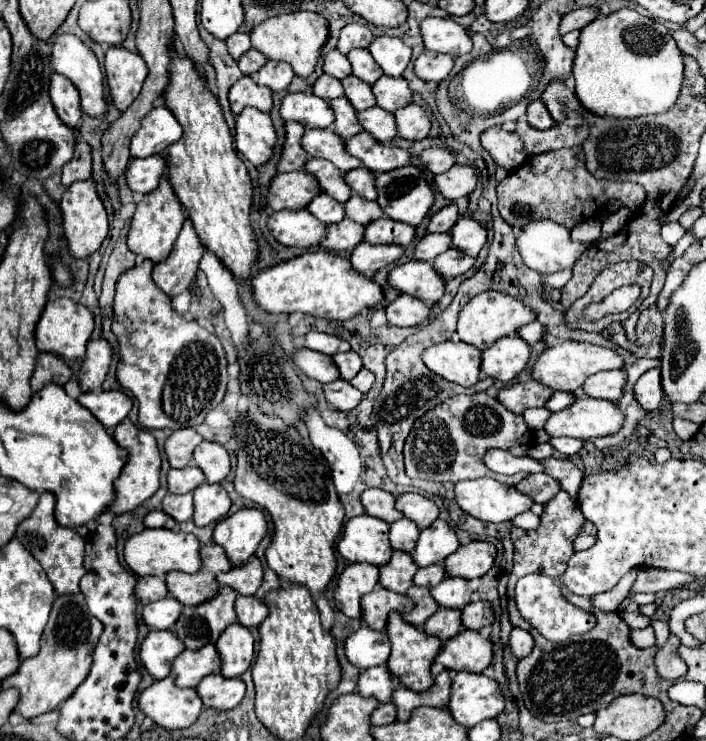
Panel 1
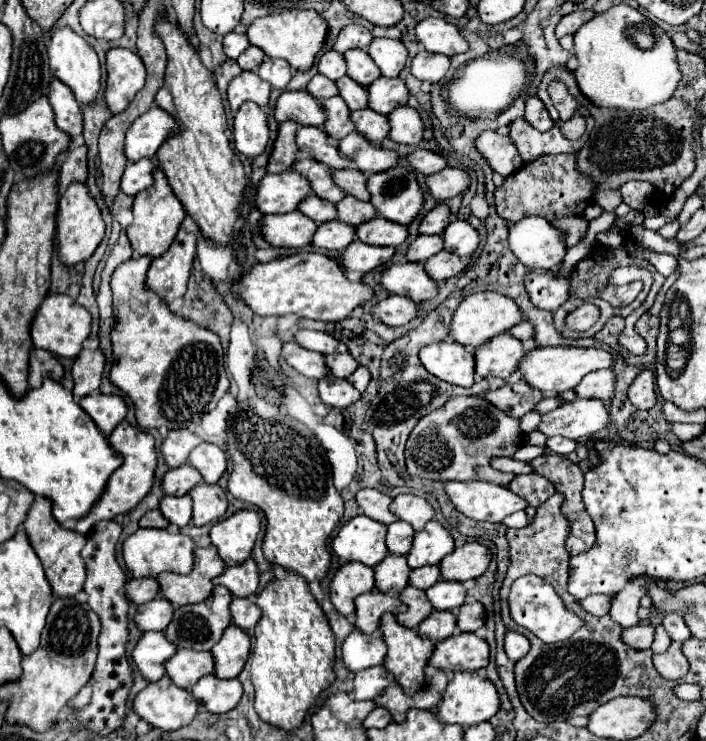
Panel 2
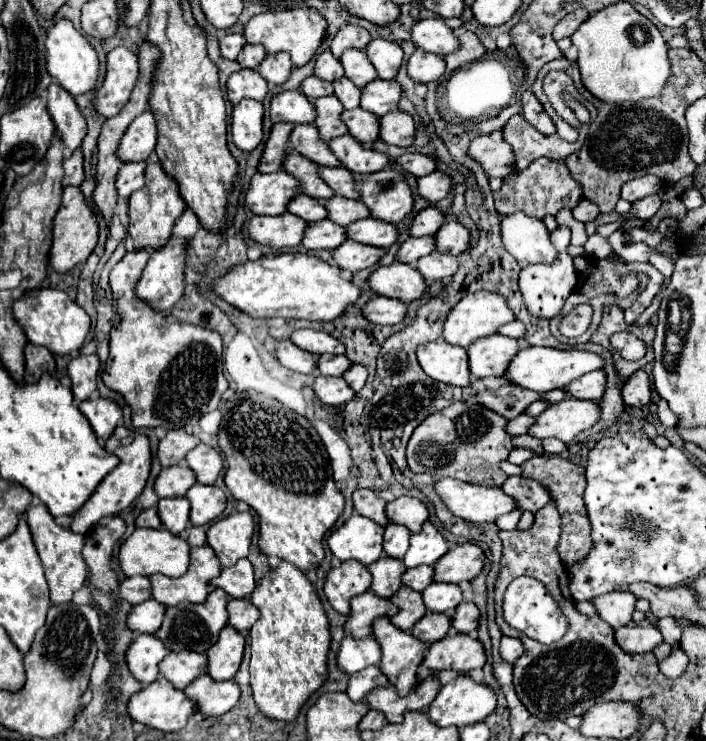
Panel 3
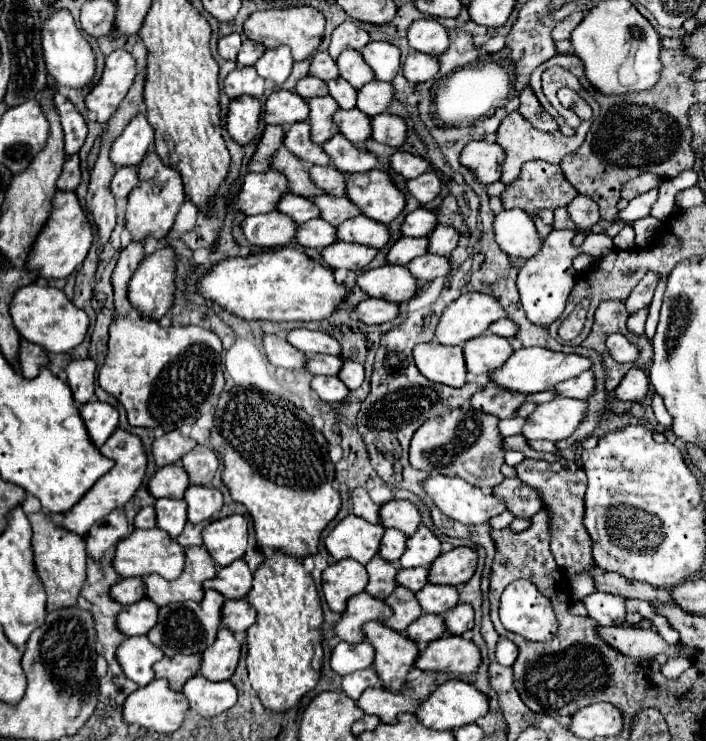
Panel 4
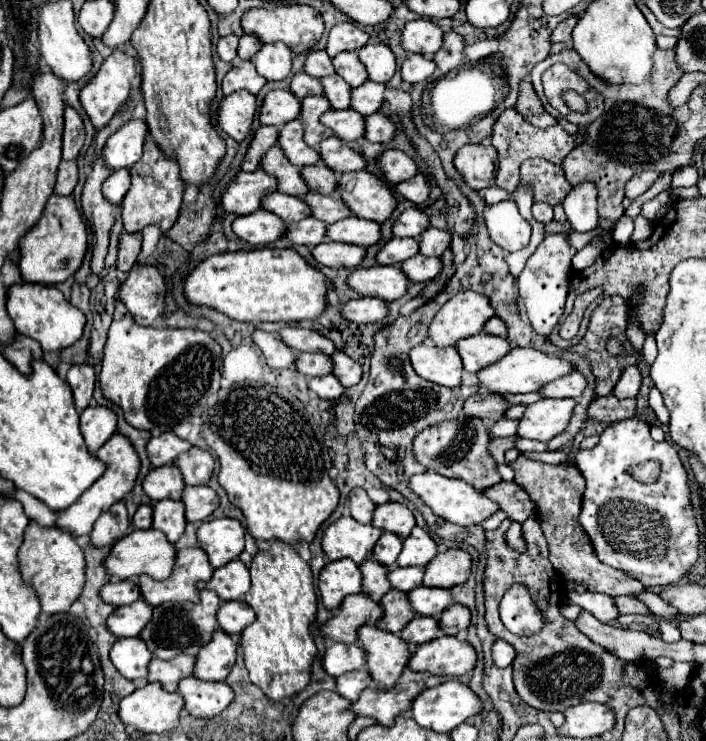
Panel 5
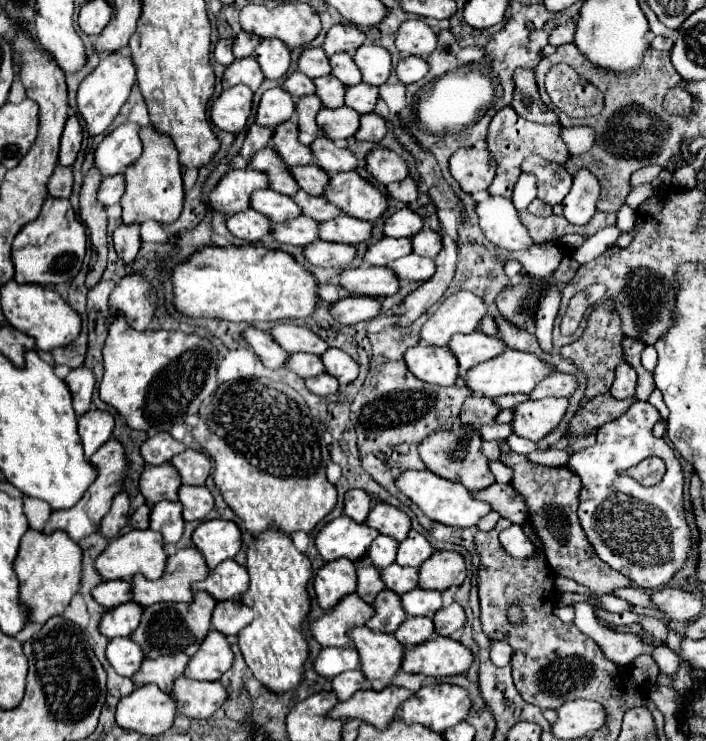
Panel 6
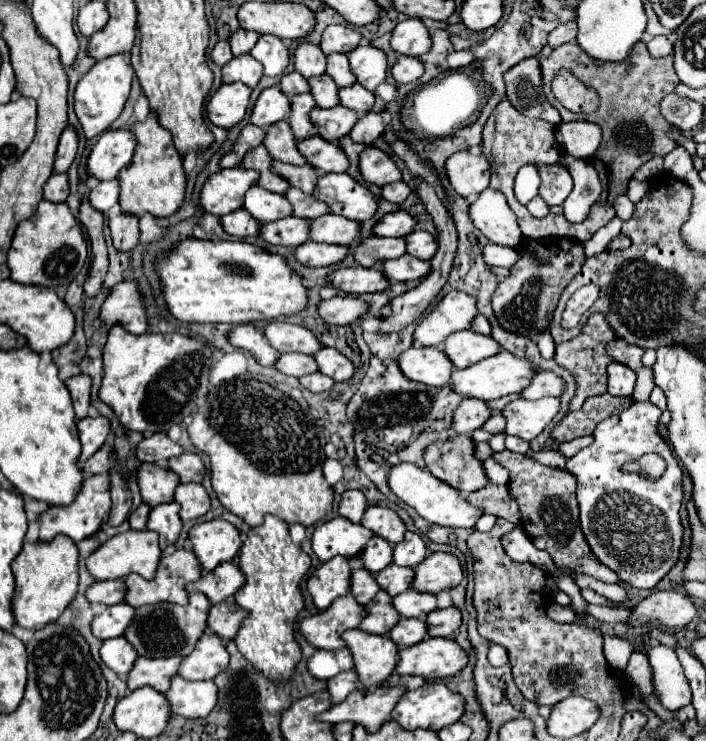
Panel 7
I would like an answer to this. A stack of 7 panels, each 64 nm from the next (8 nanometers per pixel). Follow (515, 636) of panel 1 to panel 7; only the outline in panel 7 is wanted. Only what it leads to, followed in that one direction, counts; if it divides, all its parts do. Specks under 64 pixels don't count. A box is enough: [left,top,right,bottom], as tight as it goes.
[488,644,508,666]

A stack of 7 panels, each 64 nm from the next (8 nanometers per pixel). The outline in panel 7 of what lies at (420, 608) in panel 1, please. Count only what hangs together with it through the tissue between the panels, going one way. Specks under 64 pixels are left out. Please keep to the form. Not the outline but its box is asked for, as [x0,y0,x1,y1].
[360,590,400,634]

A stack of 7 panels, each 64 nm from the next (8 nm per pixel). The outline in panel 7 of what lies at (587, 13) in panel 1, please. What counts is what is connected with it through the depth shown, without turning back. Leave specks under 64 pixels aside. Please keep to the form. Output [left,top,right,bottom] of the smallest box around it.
[548,20,578,48]

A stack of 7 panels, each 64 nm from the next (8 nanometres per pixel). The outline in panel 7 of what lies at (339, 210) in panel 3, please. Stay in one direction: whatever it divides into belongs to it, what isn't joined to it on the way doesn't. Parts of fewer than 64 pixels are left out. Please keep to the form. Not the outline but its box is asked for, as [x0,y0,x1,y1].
[286,188,330,218]

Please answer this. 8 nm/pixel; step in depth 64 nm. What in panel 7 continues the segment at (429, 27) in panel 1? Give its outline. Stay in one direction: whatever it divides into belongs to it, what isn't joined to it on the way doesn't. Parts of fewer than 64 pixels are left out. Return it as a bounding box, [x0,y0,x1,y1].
[390,18,432,56]

